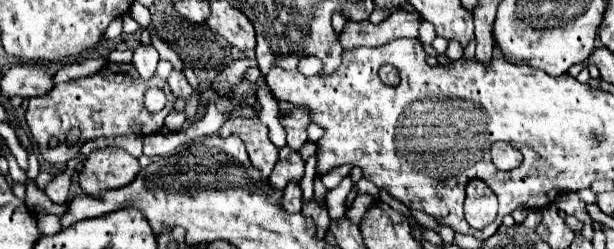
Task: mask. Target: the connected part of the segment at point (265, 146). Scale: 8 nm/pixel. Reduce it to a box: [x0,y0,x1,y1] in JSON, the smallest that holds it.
[218,117,278,179]

